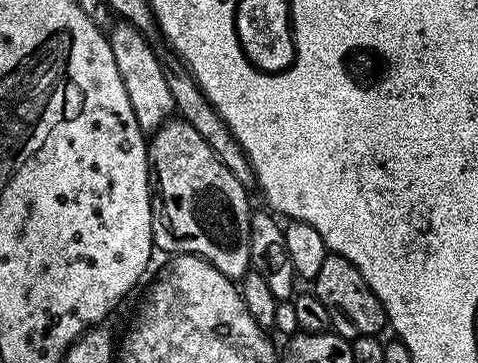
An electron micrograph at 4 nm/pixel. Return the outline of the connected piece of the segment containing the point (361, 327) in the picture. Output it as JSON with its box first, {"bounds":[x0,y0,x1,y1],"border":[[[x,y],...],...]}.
{"bounds":[312,252,387,342],"border":[[[327,252],[320,271],[312,281],[312,287],[313,295],[316,295],[322,306],[329,311],[331,329],[348,341],[354,342],[357,341],[356,338],[376,334],[387,325],[387,316],[377,295],[370,290],[361,272],[348,259]]]}

